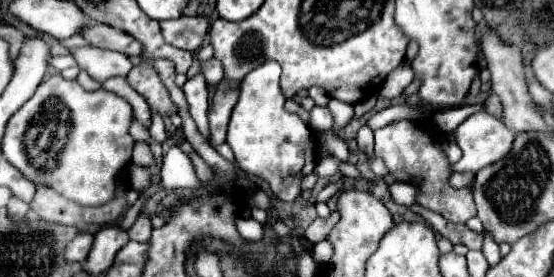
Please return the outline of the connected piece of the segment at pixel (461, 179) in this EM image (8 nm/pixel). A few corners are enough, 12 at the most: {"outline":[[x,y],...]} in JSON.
{"outline":[[471,171],[453,173],[451,183],[453,187],[471,185],[475,175]]}

